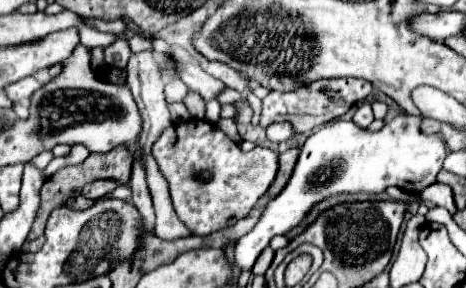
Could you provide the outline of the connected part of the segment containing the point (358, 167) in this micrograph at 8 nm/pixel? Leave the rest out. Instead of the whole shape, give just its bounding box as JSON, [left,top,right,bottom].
[235,114,445,272]

